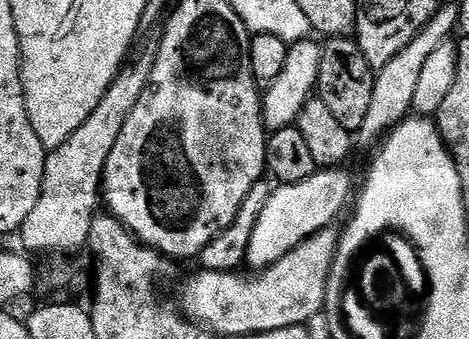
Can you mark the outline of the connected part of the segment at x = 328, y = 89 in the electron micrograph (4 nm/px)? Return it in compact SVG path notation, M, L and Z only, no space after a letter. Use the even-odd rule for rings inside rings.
M354 38L327 39L322 44L321 67L317 77L317 98L325 101L325 106L333 113L333 118L352 133L358 133L365 122L369 105L373 105L373 85L377 74L376 68L365 61L359 44Z

